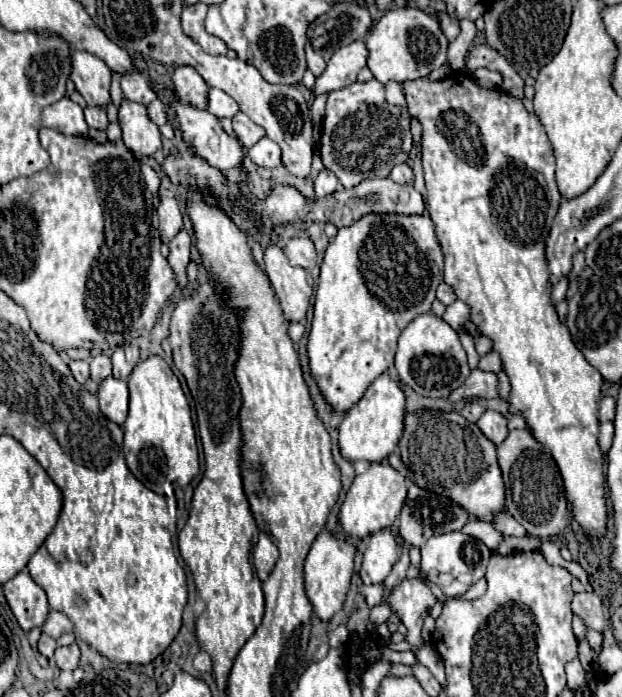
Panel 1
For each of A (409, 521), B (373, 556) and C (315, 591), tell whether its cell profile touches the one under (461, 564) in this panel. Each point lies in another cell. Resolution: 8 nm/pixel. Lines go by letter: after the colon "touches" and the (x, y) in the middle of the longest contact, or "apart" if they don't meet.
A: touches (440, 534)
B: apart
C: apart

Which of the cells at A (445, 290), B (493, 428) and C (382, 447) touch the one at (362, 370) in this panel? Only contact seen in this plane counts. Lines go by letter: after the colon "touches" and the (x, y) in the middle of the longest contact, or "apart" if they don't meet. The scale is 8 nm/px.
A: touches (436, 290)
B: apart
C: touches (364, 392)

